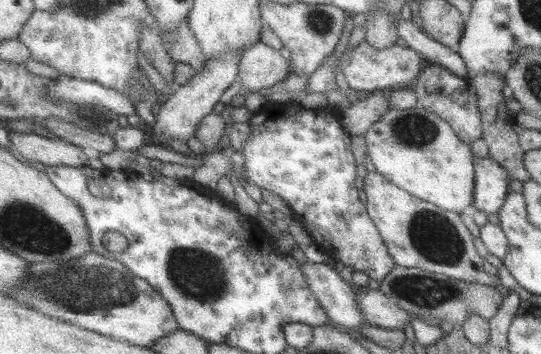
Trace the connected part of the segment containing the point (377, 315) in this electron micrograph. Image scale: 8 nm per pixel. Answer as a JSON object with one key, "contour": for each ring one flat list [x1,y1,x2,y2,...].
{"contour":[[382,289,358,291,357,300,368,323,380,328,410,332,410,321,414,316,400,308]]}

